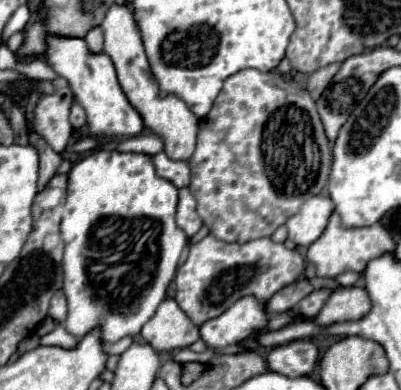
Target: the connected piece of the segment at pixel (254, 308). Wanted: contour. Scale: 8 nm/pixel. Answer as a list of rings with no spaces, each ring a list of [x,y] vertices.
[[[240,298],[224,314],[204,322],[200,326],[200,336],[208,348],[226,348],[262,328],[266,320],[264,302],[256,302],[256,298]]]

